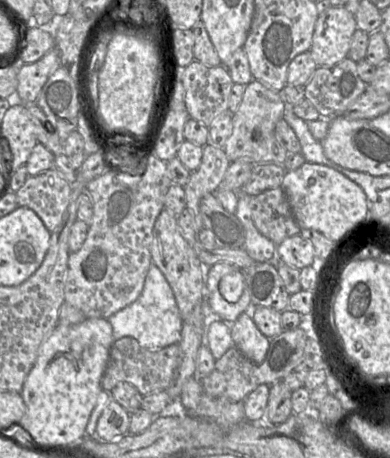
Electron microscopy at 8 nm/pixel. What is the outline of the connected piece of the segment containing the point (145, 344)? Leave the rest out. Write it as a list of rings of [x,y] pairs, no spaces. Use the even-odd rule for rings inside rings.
[[[153,262],[140,296],[133,303],[111,315],[108,320],[112,326],[114,341],[122,337],[132,337],[141,347],[151,352],[179,344],[181,340],[183,320],[174,293],[163,273]]]

